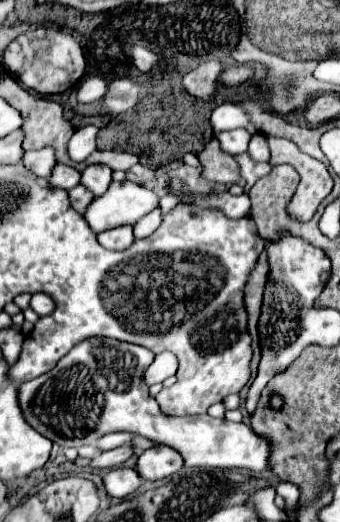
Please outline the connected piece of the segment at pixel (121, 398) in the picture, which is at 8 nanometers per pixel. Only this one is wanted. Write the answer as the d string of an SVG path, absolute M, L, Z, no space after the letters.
M95 337L79 343L73 347L51 371L39 375L37 379L31 379L27 383L19 385L19 405L23 411L25 421L51 439L53 443L59 443L63 447L81 447L81 445L93 445L107 433L127 431L133 435L141 435L151 439L155 445L167 445L181 453L187 467L219 467L219 469L249 469L249 471L263 471L267 469L269 459L269 447L267 441L257 437L251 427L245 423L231 423L227 419L213 419L209 415L185 415L185 417L169 417L165 415L157 401L149 395L149 387L145 379L145 369L153 361L153 353L141 345L131 345L115 339Z

